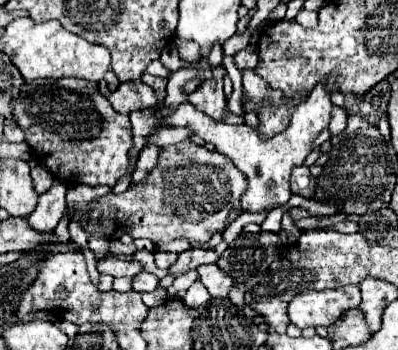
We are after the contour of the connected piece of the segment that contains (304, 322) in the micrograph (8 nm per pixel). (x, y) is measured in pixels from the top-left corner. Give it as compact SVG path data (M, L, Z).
M347 285L343 289L309 291L289 303L289 317L299 329L319 325L325 327L335 323L345 311L359 307L359 303L361 291L355 285Z

